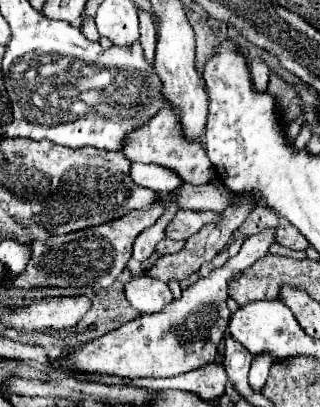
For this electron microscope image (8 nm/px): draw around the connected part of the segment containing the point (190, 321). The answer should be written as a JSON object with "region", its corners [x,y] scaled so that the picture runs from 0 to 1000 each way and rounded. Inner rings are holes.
{"region":[[[819,565],[813,575],[769,585],[731,634],[569,713],[569,727],[538,737],[506,767],[450,771],[413,791],[394,791],[369,811],[250,850],[206,885],[175,885],[175,894],[206,894],[238,914],[344,919],[381,929],[531,929],[663,894],[719,791],[719,762],[706,752],[713,698],[738,673],[763,668],[806,634],[838,624],[844,600],[856,595],[856,570],[863,565]]]}

